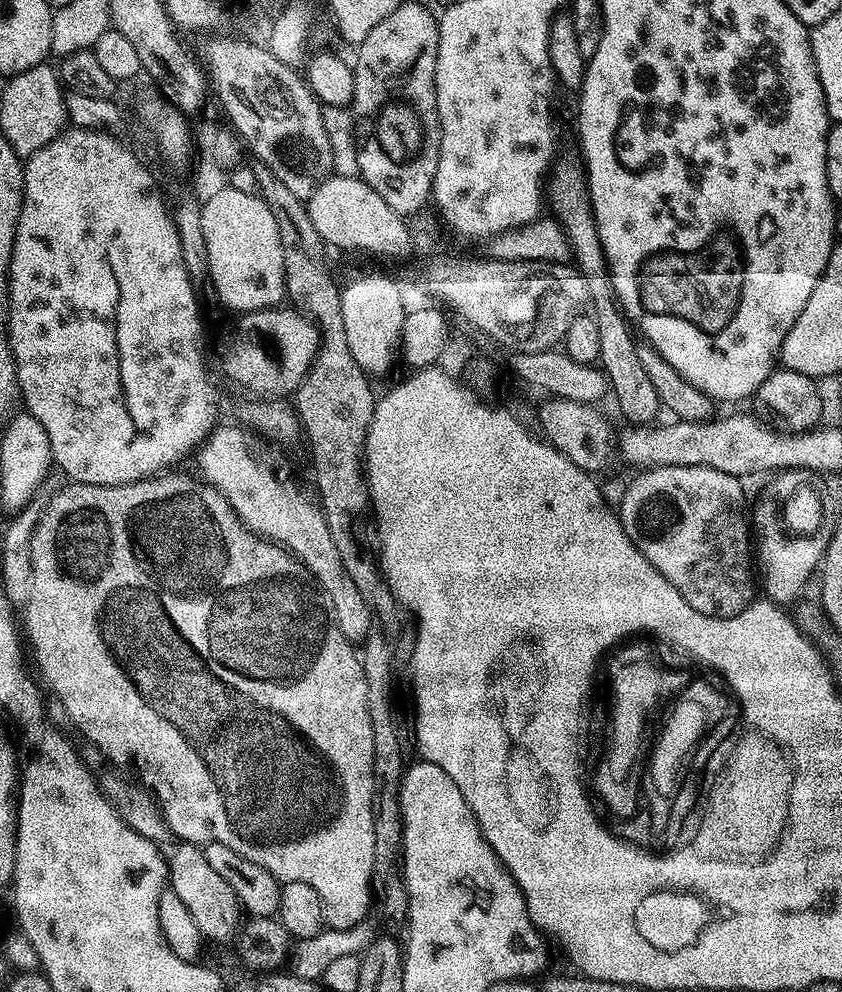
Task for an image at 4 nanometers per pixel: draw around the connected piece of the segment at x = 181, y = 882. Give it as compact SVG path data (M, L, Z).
M180 842L175 846L177 848L173 850L172 856L170 852L167 857L170 891L190 910L205 941L228 944L232 940L233 943L242 927L242 909L234 890L230 890L230 885L210 867L210 862L206 862L206 854L201 845Z

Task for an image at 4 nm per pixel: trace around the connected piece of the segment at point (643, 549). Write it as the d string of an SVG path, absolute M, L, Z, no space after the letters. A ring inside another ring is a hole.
M702 465L651 467L638 475L641 476L636 476L629 482L628 489L620 500L620 508L618 507L620 525L626 530L630 542L638 546L638 550L648 559L650 566L654 566L654 570L658 570L658 574L662 574L662 578L666 578L666 582L670 582L670 586L674 586L674 590L678 590L678 594L682 594L682 598L686 598L686 602L690 602L690 606L694 606L698 614L714 618L730 618L742 614L742 610L746 610L746 606L750 606L758 596L758 580L754 575L754 540L750 535L749 517L748 520L744 517L744 488L740 485L743 483L722 470L704 468Z

